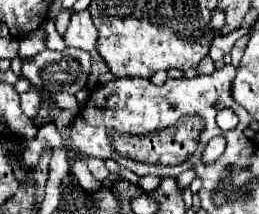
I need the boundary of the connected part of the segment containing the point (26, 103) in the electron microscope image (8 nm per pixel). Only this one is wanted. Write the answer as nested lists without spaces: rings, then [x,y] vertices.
[[[29,90],[25,94],[21,94],[21,110],[29,116],[29,118],[35,118],[41,110],[41,100],[39,100],[39,94]]]

